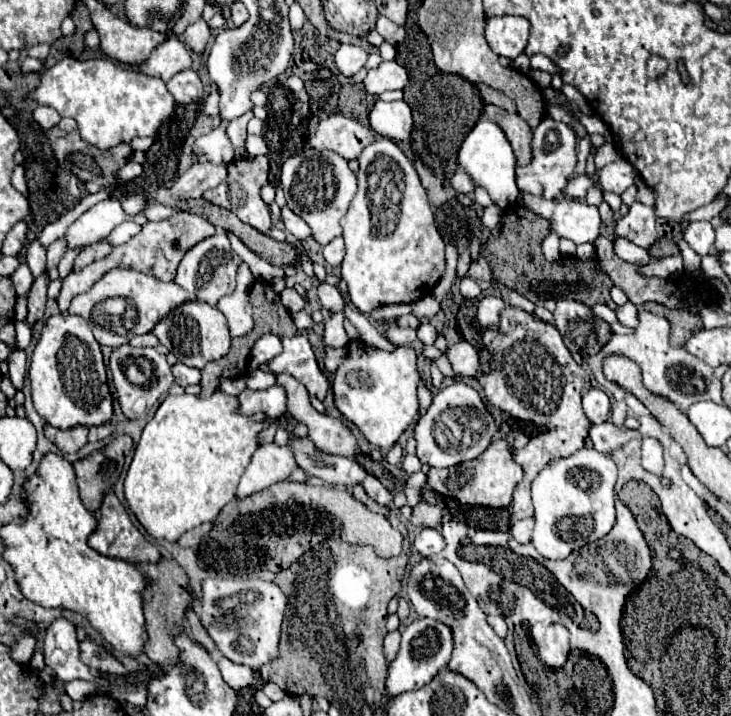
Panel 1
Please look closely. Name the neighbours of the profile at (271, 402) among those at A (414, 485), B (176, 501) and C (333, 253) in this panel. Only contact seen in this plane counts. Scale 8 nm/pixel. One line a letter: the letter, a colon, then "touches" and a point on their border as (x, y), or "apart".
A: apart
B: touches (250, 416)
C: apart

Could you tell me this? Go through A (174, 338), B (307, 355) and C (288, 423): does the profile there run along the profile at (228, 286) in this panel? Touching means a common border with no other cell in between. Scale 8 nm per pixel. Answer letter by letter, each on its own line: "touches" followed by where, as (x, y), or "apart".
A: touches (206, 302)
B: apart
C: apart

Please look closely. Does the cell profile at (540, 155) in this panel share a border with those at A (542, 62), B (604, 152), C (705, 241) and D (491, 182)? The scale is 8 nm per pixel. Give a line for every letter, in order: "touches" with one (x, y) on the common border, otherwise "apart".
A: apart
B: apart
C: apart
D: touches (515, 179)

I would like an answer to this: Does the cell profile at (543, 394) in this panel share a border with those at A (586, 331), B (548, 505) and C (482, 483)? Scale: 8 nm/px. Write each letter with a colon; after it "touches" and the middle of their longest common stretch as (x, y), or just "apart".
A: touches (562, 338)
B: touches (542, 470)
C: touches (522, 477)

